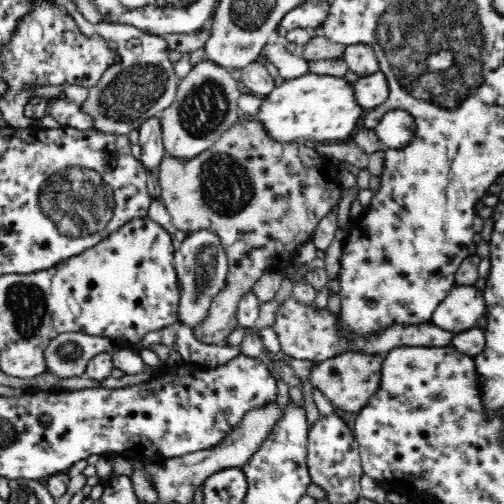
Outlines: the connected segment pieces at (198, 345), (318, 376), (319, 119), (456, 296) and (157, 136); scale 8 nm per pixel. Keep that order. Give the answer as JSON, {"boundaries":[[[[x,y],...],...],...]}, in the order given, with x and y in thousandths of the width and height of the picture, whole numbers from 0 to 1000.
{"boundaries":[[[[351,639],[351,671],[343,688],[343,698],[359,704],[369,720],[401,722],[401,728],[423,730],[425,722],[446,722],[448,714],[458,714],[476,704],[476,685],[405,683],[385,665],[381,651]]],[[[690,696],[651,714],[623,720],[613,744],[615,760],[639,776],[667,815],[710,821],[752,774],[762,706],[764,700],[734,702]]],[[[611,141],[591,155],[565,159],[526,188],[504,238],[516,240],[528,264],[558,284],[617,278],[651,286],[659,278],[687,278],[706,258],[718,230],[722,216],[706,200],[702,169],[685,153],[629,149]]],[[[940,565],[901,567],[891,585],[875,597],[857,623],[855,639],[861,645],[895,661],[915,661],[944,647],[944,639],[964,619],[964,601],[958,593],[958,577]]],[[[317,230],[288,238],[278,248],[276,286],[280,290],[276,319],[288,329],[288,337],[310,343],[327,308]]]]}

